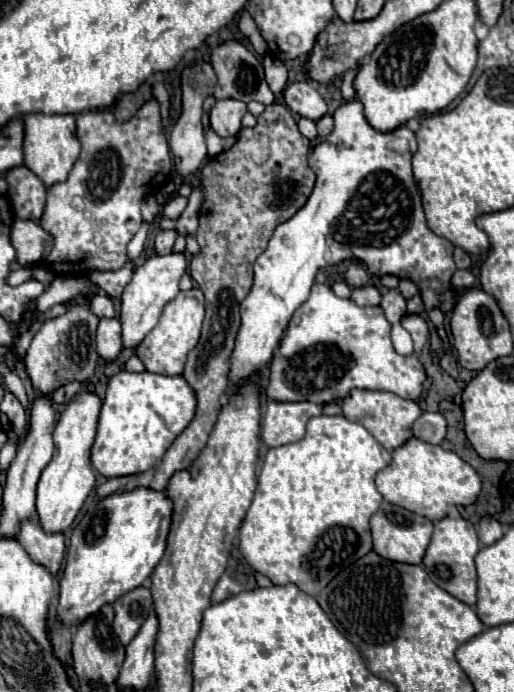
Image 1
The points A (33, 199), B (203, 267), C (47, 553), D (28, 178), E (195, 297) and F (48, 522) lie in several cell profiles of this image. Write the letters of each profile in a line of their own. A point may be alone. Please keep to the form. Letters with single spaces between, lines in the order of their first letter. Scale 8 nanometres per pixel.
A D
B
C
E
F

